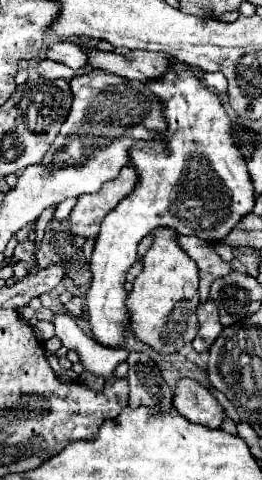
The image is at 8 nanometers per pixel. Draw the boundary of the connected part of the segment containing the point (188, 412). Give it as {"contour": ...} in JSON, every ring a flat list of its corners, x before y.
{"contour":[[180,379,174,389,174,409,192,423,220,429,226,413,214,395,192,379]]}

